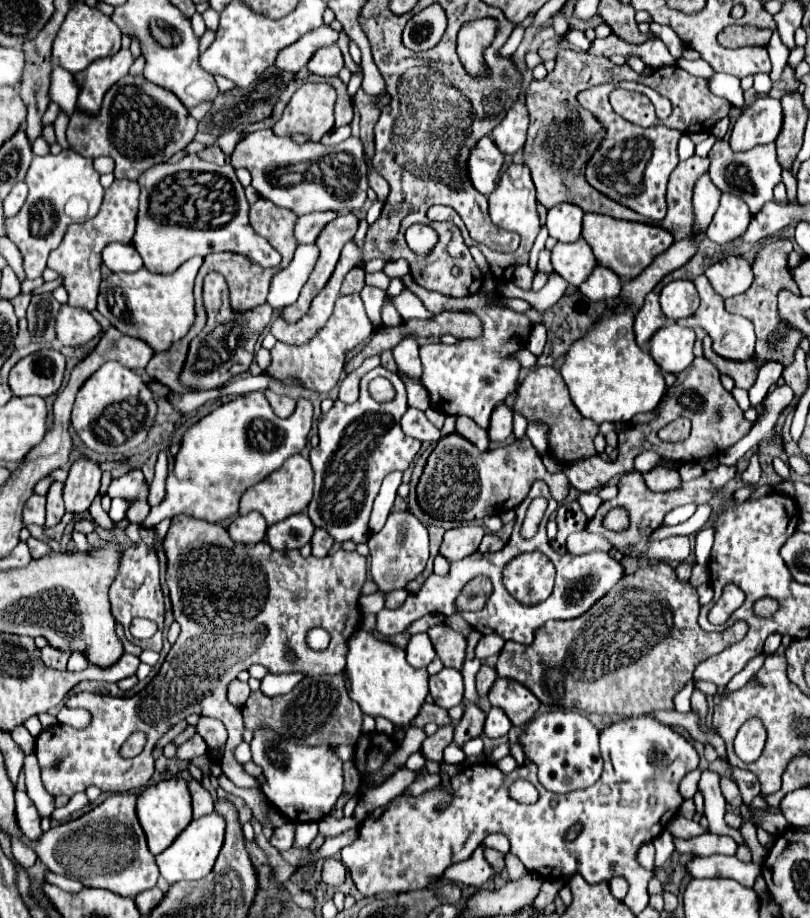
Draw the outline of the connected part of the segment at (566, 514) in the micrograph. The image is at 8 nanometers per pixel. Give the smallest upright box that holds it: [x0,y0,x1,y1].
[550,502,586,552]

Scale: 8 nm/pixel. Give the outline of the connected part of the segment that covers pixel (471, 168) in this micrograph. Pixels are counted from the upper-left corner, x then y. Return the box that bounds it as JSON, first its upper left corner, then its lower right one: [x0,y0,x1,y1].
[468,136,504,196]

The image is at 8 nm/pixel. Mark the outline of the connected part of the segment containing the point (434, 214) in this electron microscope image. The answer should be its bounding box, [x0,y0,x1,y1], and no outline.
[428,206,470,240]

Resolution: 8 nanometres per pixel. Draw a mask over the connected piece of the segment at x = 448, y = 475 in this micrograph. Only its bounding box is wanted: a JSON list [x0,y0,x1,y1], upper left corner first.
[416,434,570,520]

